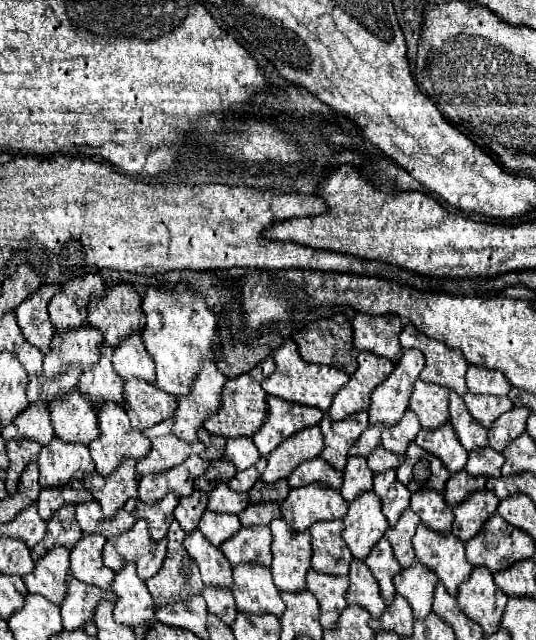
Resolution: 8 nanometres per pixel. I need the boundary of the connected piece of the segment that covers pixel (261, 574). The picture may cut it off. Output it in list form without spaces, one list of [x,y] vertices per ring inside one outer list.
[[[238,565],[234,567],[232,593],[236,599],[236,611],[248,615],[272,613],[280,617],[284,613],[284,601],[276,589],[270,569],[262,565]]]

